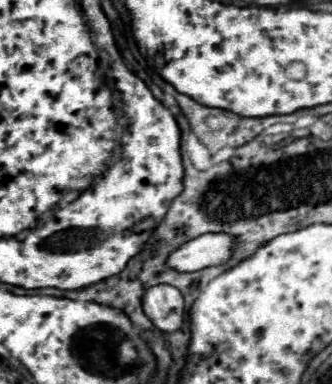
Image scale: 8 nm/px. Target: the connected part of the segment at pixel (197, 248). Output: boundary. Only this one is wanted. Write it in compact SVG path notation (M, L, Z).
M205 233L169 253L167 265L179 273L221 265L227 261L227 253L231 253L233 243L235 241L231 241L227 233Z

